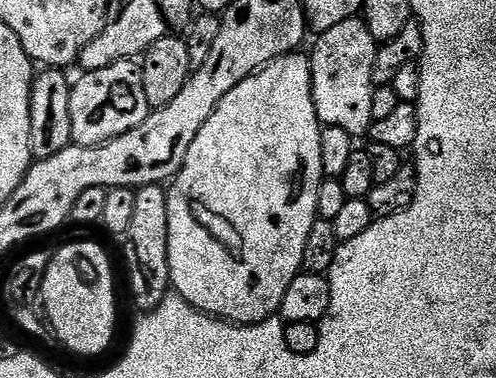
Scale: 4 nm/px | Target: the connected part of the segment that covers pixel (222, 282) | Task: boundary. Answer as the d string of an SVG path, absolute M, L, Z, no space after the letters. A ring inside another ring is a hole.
M291 54L273 60L267 68L261 68L255 76L247 78L220 101L208 122L204 122L200 134L196 134L196 142L192 142L192 150L188 150L184 166L168 188L168 266L170 283L177 295L183 296L194 308L231 324L262 324L281 313L288 286L292 286L294 279L303 271L304 246L308 246L308 234L312 234L312 226L320 218L318 191L324 179L320 162L322 129L312 98L310 58L306 54Z

